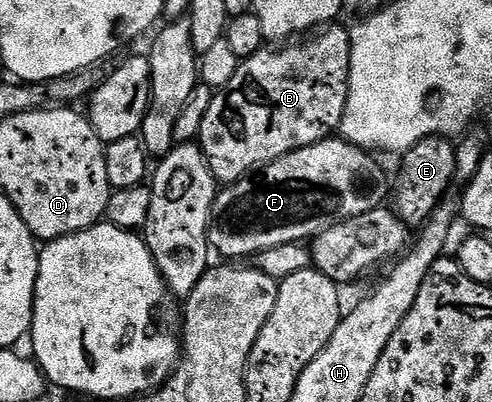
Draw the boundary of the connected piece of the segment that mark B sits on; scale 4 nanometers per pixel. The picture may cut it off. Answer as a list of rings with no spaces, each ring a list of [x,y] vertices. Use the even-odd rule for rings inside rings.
[[[338,25],[326,26],[316,33],[306,34],[296,41],[289,41],[284,45],[266,45],[262,47],[259,53],[255,53],[249,59],[243,59],[238,62],[237,68],[235,69],[235,77],[231,77],[231,81],[227,81],[227,85],[220,88],[220,90],[214,94],[211,105],[207,109],[207,117],[203,117],[203,125],[201,126],[201,134],[199,136],[199,146],[218,184],[228,185],[237,183],[240,179],[246,178],[250,173],[256,172],[258,169],[264,167],[265,164],[274,163],[275,160],[279,157],[283,157],[289,151],[306,147],[312,143],[318,143],[320,139],[330,138],[330,136],[340,128],[345,106],[347,105],[347,97],[349,96],[351,41],[349,40],[350,32],[348,30],[344,31],[343,28],[337,26]]]

